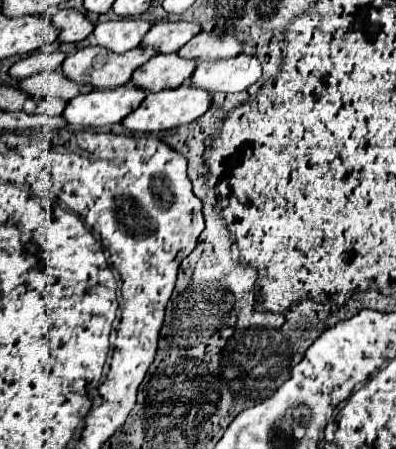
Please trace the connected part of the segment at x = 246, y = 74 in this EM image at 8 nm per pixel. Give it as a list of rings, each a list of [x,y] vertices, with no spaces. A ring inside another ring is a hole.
[[[237,55],[225,61],[213,61],[213,63],[199,63],[191,85],[203,87],[209,93],[235,93],[245,91],[261,77],[261,61],[253,55]]]

